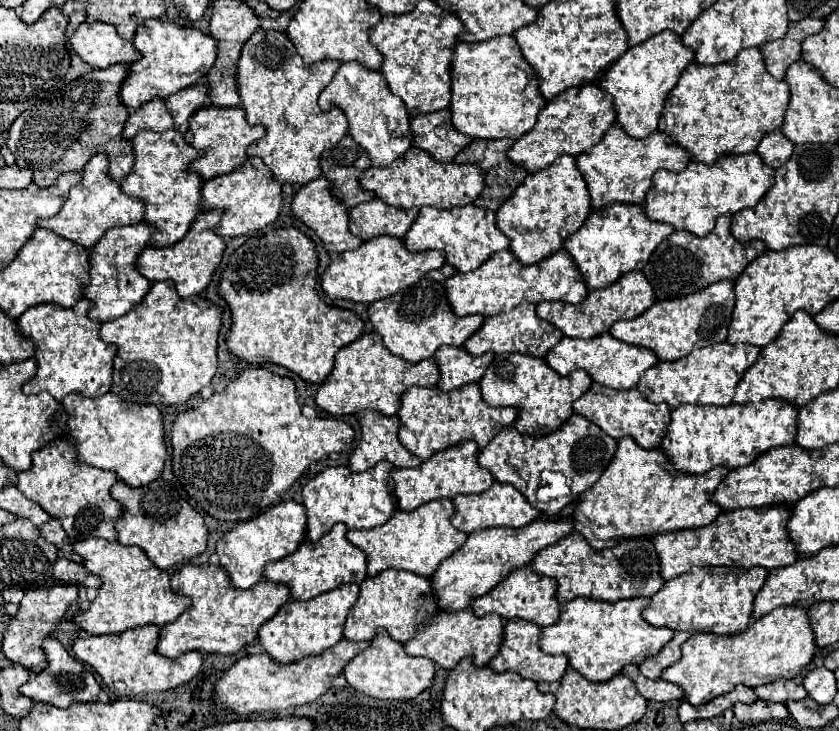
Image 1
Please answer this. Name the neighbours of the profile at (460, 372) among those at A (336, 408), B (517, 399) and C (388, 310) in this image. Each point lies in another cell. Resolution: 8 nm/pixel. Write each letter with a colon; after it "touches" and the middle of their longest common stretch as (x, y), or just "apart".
A: touches (439, 371)
B: touches (487, 368)
C: touches (446, 344)

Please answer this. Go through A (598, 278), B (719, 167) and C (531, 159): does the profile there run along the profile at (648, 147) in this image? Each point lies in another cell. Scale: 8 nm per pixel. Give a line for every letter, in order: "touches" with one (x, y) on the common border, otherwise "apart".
A: touches (618, 202)
B: touches (659, 170)
C: touches (596, 143)

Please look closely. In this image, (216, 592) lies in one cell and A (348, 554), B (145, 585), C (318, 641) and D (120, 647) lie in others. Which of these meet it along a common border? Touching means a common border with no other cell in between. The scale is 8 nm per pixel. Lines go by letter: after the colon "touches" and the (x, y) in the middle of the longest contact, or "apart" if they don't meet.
A: touches (280, 582)
B: touches (178, 594)
C: touches (271, 618)
D: touches (177, 656)

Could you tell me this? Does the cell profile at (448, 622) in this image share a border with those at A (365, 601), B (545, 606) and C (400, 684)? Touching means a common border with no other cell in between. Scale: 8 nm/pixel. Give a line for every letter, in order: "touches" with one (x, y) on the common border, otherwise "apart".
A: touches (420, 624)
B: touches (487, 614)
C: touches (418, 656)

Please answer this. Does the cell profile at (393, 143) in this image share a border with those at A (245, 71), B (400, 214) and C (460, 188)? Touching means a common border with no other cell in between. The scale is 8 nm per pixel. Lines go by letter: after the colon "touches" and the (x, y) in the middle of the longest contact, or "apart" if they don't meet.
A: touches (334, 103)
B: apart
C: touches (394, 161)

